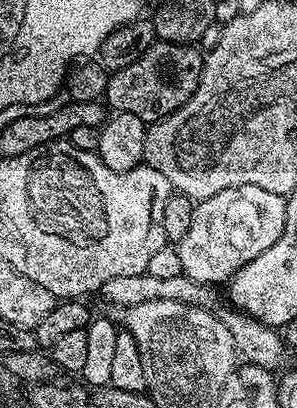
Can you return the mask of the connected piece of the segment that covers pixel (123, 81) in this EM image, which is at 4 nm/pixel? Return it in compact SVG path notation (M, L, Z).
M161 41L152 42L152 45L130 67L122 67L115 70L108 78L108 91L106 94L106 105L109 110L126 115L138 115L146 123L155 123L164 117L169 117L174 111L178 111L194 95L194 91L200 82L200 76L204 70L203 52L199 53L195 44L176 44L174 42Z

